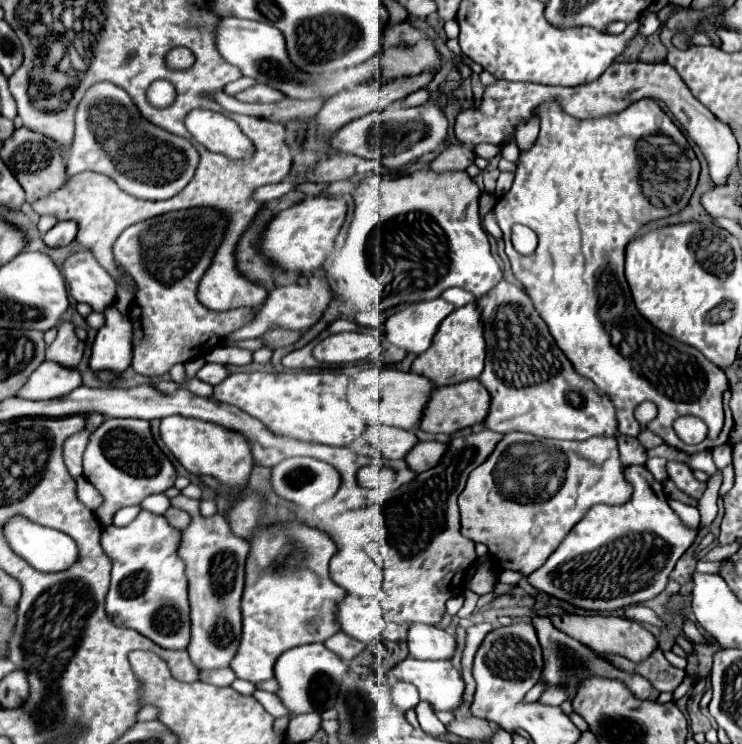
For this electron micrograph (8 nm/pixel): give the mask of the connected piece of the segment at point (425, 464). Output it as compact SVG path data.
M430 440L430 442L418 442L416 448L412 448L412 452L408 452L408 456L404 456L404 462L414 470L414 472L424 472L432 466L438 464L440 456L444 454L446 444Z

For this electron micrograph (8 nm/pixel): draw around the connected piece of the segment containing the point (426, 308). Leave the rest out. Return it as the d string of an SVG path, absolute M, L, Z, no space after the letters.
M442 297L406 306L388 316L386 338L410 354L422 354L430 348L440 322L454 309Z

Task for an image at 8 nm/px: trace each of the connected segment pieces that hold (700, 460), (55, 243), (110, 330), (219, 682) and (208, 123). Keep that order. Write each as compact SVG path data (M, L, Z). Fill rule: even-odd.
M698 452L698 454L690 454L686 458L686 464L690 470L702 470L708 476L712 476L716 472L716 466L712 462L712 452Z
M62 220L54 228L50 228L42 238L46 246L60 248L60 246L68 246L76 238L76 234L78 234L78 224L74 220Z
M114 304L110 308L106 308L104 314L106 314L106 324L98 330L96 340L92 344L90 368L94 372L108 370L108 372L114 372L120 376L130 366L130 360L132 360L132 322L128 320L128 316L120 314Z
M216 668L208 672L200 672L200 680L214 686L230 686L234 680L234 672L232 668Z
M192 110L186 116L186 128L202 146L232 160L244 160L244 156L252 156L254 144L244 138L240 128L230 118L212 110L204 110L204 114L198 116L196 112L198 110Z

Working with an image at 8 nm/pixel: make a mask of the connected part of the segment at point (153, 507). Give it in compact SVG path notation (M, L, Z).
M156 494L156 496L148 496L140 506L152 514L164 514L170 508L170 500L166 498L166 494Z

